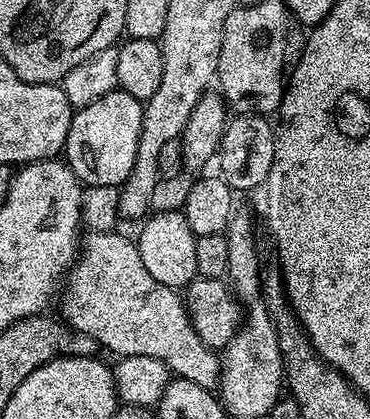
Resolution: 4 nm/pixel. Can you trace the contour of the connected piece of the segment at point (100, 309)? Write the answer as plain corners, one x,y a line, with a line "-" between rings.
87,232
82,235
81,249
65,279
65,289
61,294
62,317
66,325
73,330
85,332
85,336
89,336
102,349
104,346
112,350
115,356
153,356
166,364
172,375
193,380
193,384
203,390
214,391
219,381
221,358
204,344
201,336
197,336
191,317
187,314
184,295
178,289
153,280
153,276
149,276
149,271
145,269
145,263
141,261
138,245
119,233

